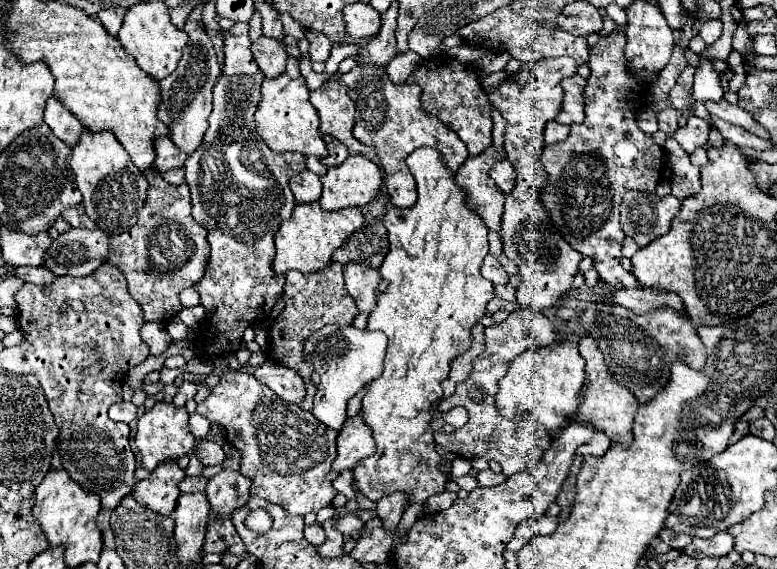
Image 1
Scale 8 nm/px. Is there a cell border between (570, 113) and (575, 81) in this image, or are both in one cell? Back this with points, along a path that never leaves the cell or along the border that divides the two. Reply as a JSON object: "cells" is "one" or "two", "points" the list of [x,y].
{"cells":"one","points":[[573,89]]}

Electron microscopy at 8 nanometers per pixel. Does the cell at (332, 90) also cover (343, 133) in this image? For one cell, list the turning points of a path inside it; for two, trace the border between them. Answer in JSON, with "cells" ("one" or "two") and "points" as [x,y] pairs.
{"cells":"one","points":[[324,95],[332,109]]}

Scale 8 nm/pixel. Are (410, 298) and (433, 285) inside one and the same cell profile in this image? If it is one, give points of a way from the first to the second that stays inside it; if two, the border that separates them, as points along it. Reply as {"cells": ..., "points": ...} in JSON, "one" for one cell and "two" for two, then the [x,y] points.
{"cells":"one","points":[[415,285]]}

